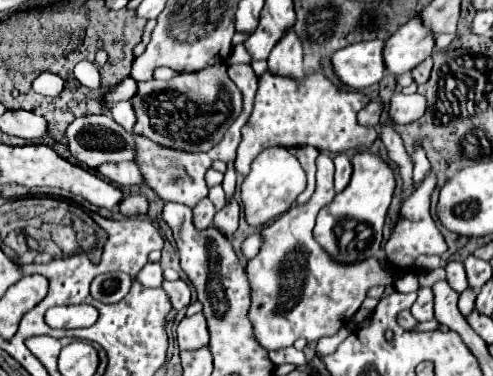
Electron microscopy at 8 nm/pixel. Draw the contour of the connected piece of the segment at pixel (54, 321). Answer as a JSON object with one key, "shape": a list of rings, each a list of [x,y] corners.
{"shape":[[[90,304],[80,306],[56,306],[50,308],[44,316],[44,322],[50,328],[88,328],[96,322],[98,310]]]}

